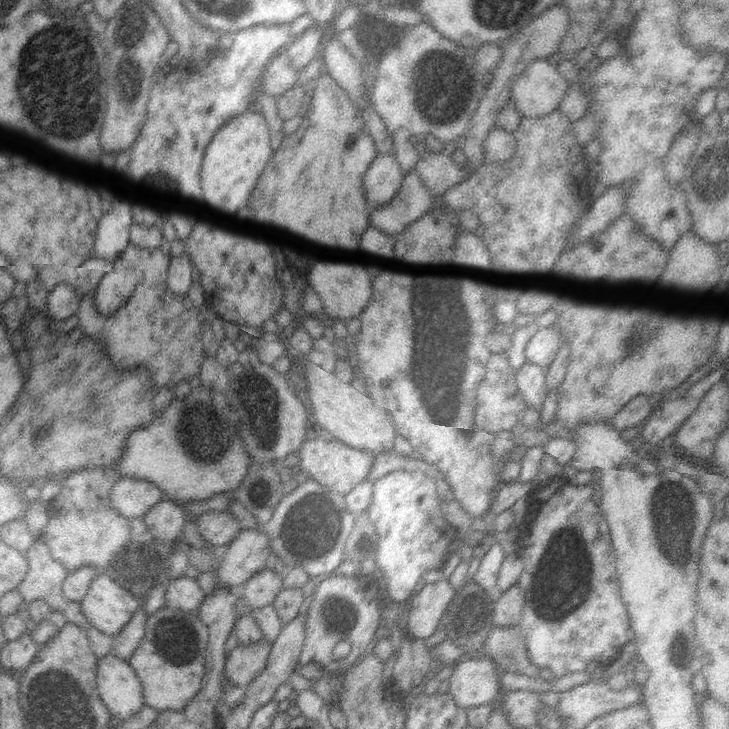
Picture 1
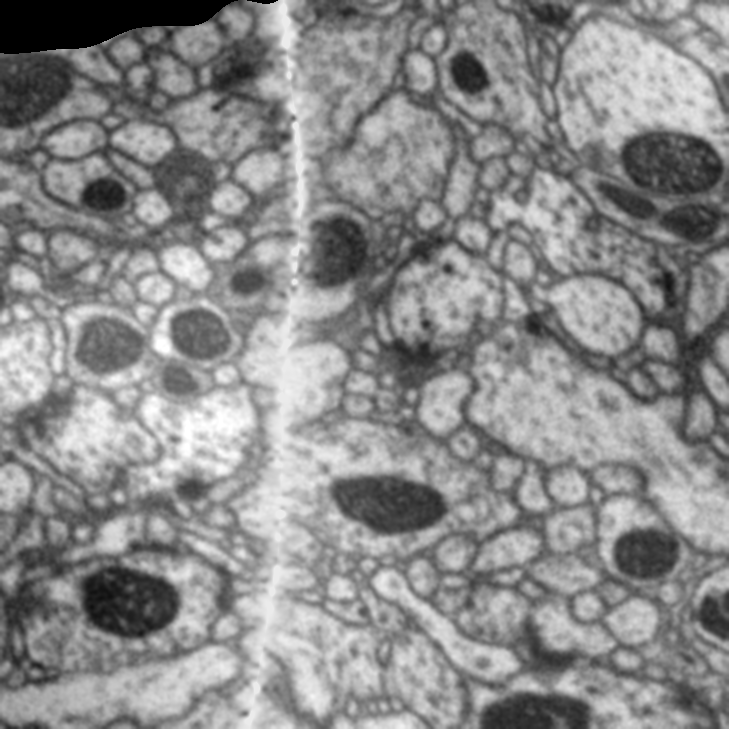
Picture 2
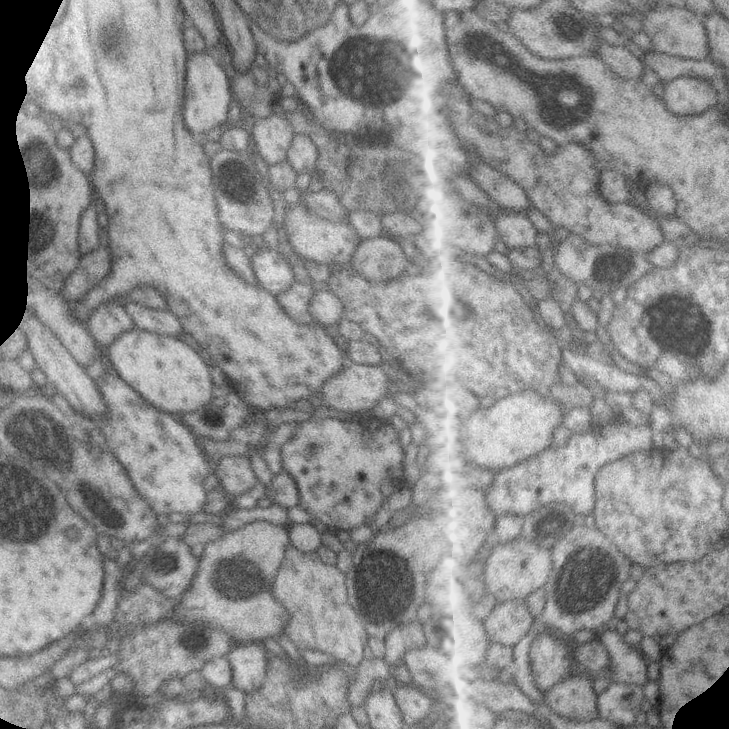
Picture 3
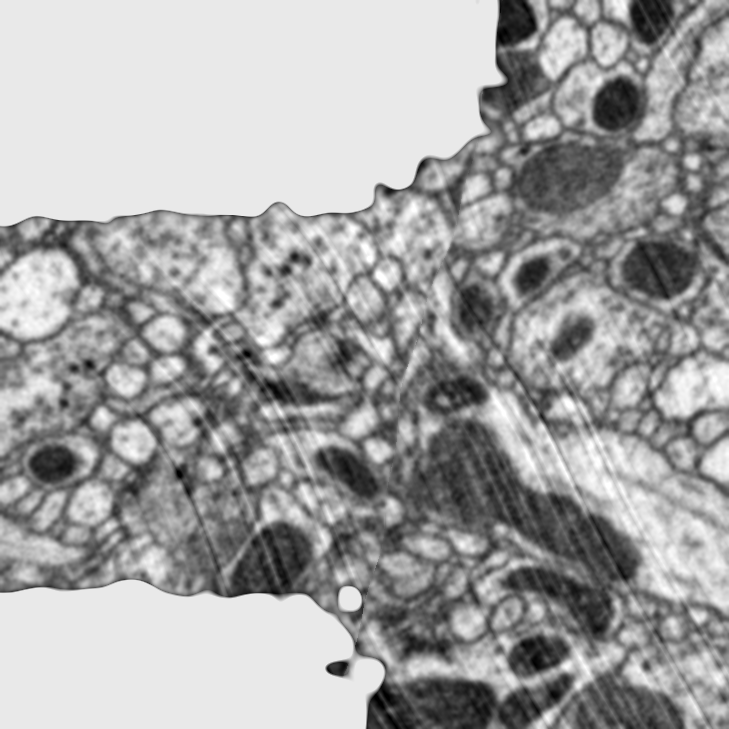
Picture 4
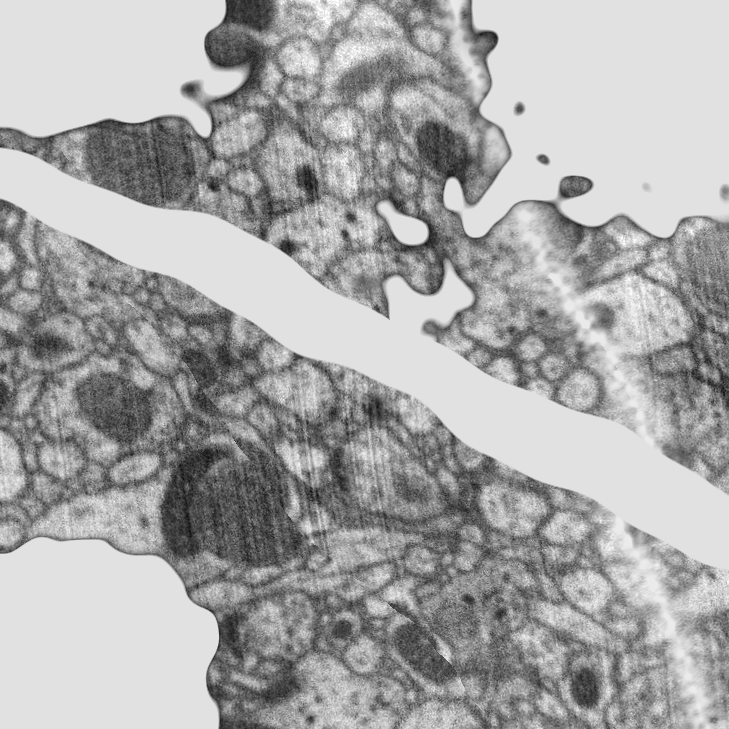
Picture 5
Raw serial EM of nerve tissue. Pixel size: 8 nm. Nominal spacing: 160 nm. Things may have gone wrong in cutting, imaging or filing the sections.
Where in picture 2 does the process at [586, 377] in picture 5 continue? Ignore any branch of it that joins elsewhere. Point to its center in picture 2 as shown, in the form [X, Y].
[570, 487]

